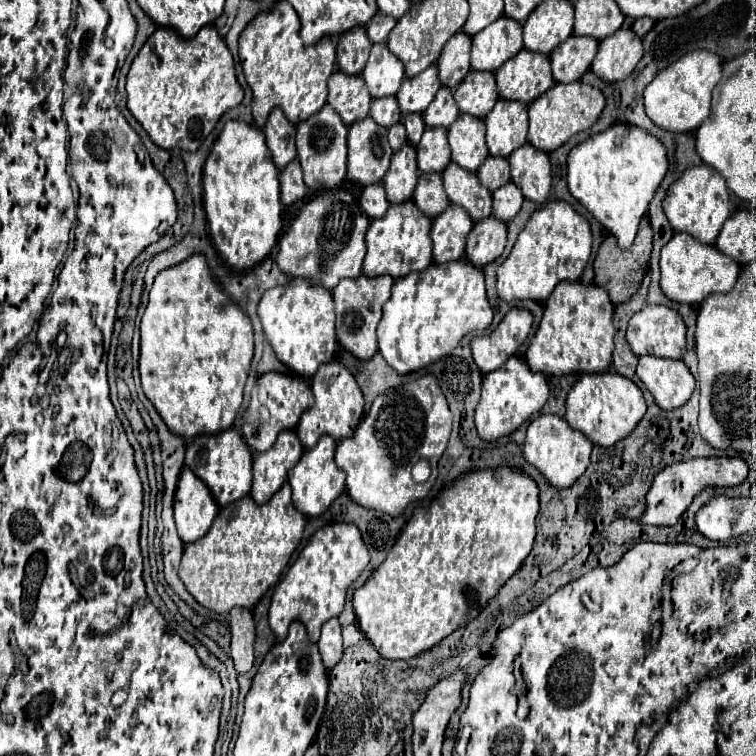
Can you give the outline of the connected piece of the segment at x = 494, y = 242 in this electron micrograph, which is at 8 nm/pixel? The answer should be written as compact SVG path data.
M486 217L474 225L466 241L466 257L474 267L486 267L502 255L506 247L506 223Z

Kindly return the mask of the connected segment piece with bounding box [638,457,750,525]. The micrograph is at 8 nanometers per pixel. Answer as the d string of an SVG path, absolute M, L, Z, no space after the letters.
M696 457L672 463L656 473L652 487L646 493L646 509L638 521L644 525L674 525L702 489L740 485L748 477L748 473L750 469L740 457Z

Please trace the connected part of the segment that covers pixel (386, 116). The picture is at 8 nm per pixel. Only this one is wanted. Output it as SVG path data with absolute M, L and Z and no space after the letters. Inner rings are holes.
M382 97L382 99L372 99L370 107L370 117L382 125L382 127L392 127L402 119L402 113L398 109L396 97Z

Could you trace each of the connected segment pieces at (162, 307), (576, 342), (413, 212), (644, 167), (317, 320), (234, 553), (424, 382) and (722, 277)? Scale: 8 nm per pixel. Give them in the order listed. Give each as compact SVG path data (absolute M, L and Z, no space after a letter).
M192 255L156 275L140 331L142 389L170 433L196 437L230 429L250 371L252 325L216 285L204 255Z
M562 281L548 297L544 317L536 335L530 339L526 363L534 373L544 375L576 375L576 373L604 373L612 363L614 351L614 305L606 289L596 285L582 285L580 281Z
M412 203L390 205L382 219L370 221L366 233L366 257L362 265L362 273L366 277L392 275L394 279L406 277L410 271L422 271L432 263L432 239L430 239L432 221L424 217L424 213Z
M612 125L606 131L590 137L588 141L576 145L570 155L568 155L568 191L572 193L574 199L578 199L592 215L596 221L600 221L600 225L604 229L608 229L618 245L622 245L622 249L630 247L638 225L642 221L642 217L648 211L648 205L658 189L658 185L662 183L662 179L666 177L668 171L668 159L666 159L666 149L662 145L660 139L656 139L654 135L646 133L644 129L638 129L636 125Z
M290 279L288 285L268 289L258 303L258 317L276 357L298 375L310 379L320 365L334 359L338 347L334 331L334 301L330 291L320 285L312 287L306 279Z
M288 483L264 505L254 503L250 497L242 497L234 505L220 509L202 541L184 547L178 575L188 593L210 611L230 611L234 607L252 609L280 579L280 573L302 539L304 523L306 517L292 505Z
M424 375L410 385L378 395L354 437L342 439L336 445L334 461L348 475L348 497L366 509L398 517L408 503L428 495L430 487L420 487L410 471L420 459L428 459L432 465L438 463L448 445L450 429L452 411L434 375Z
M674 233L674 237L662 247L660 257L660 287L662 293L676 303L702 303L712 293L728 293L738 279L738 263L726 257L712 245L704 245L688 233Z

